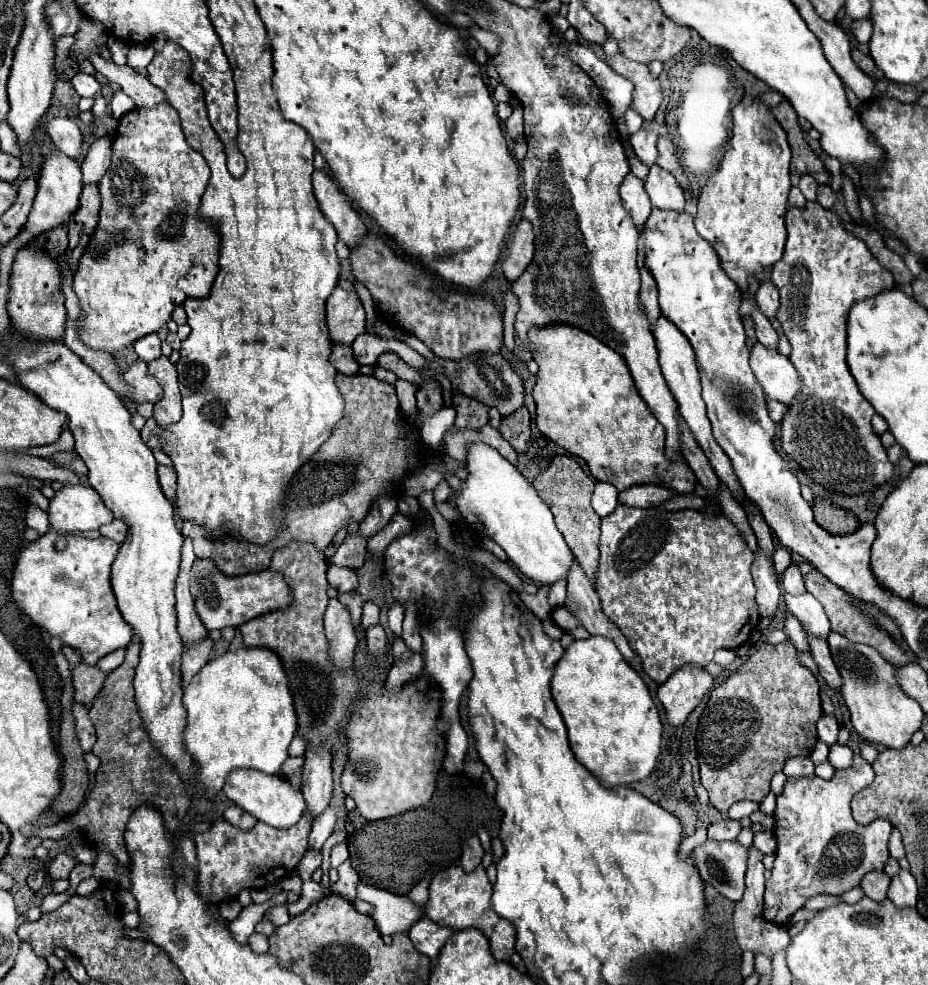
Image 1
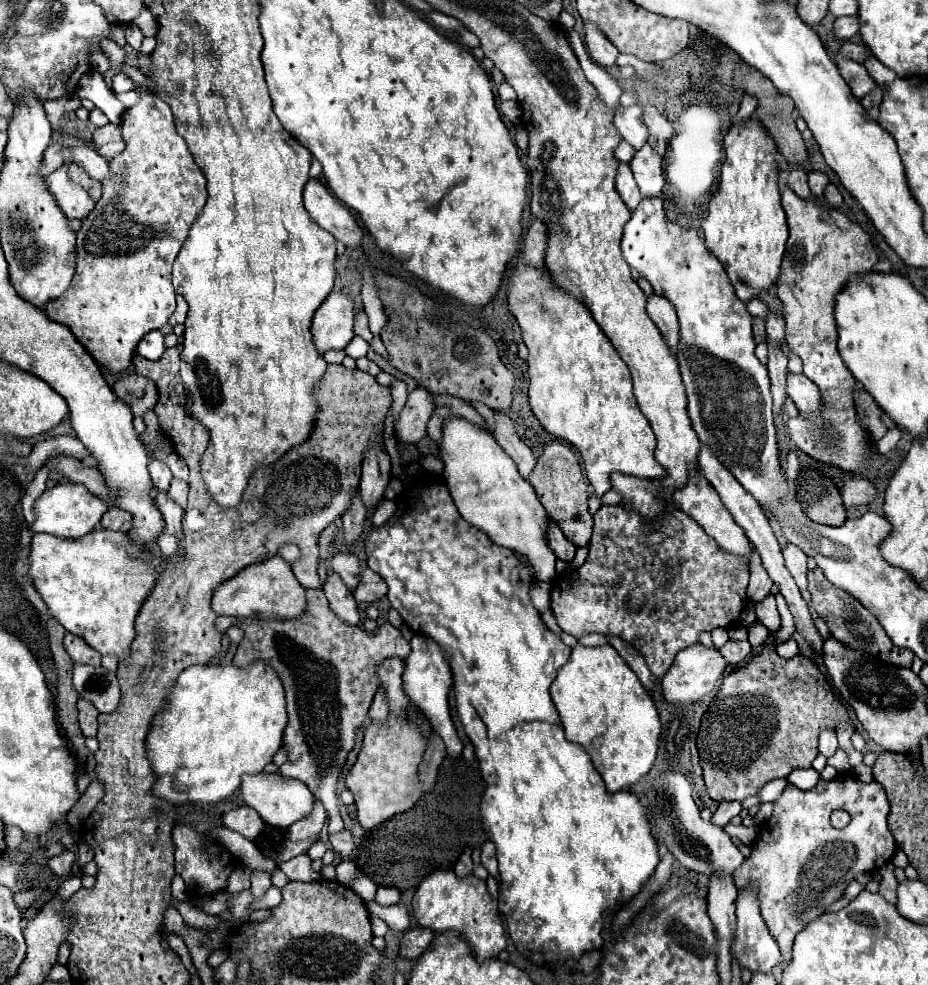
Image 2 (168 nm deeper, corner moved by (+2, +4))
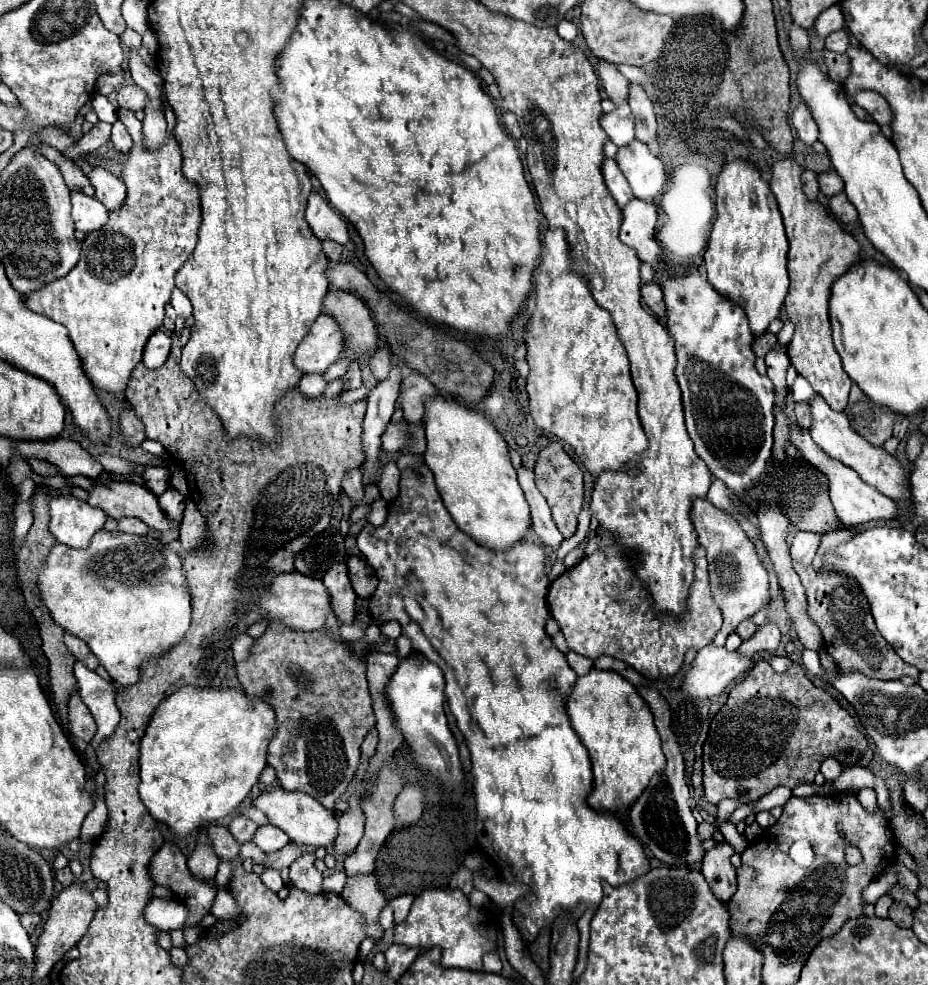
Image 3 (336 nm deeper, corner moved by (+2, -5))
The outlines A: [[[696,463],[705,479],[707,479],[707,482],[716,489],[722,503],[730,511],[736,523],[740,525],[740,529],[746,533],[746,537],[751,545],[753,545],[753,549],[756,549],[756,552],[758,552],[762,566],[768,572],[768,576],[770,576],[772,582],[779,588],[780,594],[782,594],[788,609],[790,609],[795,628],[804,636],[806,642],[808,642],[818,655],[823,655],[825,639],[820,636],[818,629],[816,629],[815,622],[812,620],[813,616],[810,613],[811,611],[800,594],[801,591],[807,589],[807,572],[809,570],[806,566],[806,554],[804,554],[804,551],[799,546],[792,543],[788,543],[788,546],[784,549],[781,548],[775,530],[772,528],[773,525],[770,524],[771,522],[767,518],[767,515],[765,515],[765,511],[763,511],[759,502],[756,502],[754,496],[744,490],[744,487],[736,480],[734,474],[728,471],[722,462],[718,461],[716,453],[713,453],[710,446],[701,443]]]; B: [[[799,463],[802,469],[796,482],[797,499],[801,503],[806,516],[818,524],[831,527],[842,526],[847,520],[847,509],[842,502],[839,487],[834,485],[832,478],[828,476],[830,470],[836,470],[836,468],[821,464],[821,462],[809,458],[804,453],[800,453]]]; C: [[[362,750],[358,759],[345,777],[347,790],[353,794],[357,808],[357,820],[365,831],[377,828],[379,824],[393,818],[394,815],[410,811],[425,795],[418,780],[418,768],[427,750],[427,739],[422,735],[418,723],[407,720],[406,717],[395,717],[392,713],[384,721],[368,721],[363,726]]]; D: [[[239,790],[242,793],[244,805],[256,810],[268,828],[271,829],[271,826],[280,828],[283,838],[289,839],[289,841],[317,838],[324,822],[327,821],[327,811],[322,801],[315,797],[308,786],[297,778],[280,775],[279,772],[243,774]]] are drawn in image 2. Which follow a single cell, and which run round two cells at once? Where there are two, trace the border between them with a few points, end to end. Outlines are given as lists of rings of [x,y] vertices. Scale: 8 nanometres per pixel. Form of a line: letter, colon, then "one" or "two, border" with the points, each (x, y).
A: two, border (781, 548), (784, 567), (801, 590)
B: one
C: one
D: two, border (314, 796), (311, 811), (296, 820), (282, 832)

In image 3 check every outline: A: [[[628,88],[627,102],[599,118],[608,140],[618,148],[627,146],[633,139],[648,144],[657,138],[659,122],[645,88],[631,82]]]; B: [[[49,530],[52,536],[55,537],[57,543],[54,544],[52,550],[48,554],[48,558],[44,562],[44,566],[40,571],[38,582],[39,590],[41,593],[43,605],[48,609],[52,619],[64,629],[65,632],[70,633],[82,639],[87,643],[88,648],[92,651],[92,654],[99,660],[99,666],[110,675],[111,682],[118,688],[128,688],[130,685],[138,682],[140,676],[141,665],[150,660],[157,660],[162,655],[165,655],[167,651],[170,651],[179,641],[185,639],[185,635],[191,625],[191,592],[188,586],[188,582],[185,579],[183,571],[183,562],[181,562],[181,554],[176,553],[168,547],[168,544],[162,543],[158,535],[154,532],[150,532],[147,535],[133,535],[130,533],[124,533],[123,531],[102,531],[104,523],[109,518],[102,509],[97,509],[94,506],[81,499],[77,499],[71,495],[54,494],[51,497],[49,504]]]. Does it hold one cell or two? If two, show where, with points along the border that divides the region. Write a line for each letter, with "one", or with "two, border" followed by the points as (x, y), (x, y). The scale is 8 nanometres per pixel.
A: two, border (627, 101), (633, 116), (635, 138)
B: two, border (101, 530), (83, 548), (57, 543)

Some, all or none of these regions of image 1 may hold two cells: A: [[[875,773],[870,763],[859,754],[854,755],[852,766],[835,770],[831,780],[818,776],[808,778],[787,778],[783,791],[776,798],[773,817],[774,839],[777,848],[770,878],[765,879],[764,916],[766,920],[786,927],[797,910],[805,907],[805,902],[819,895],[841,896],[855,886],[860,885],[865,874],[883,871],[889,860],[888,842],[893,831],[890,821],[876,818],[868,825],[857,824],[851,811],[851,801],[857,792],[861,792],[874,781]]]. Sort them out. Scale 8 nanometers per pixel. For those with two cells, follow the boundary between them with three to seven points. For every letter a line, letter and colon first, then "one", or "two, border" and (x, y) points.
A: one

